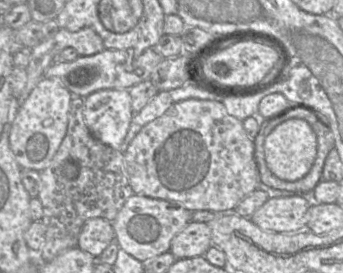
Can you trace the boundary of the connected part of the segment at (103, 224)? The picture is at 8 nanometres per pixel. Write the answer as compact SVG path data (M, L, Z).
M100 217L90 218L81 228L77 246L94 257L98 257L114 237L111 221Z

